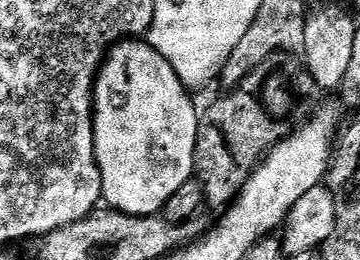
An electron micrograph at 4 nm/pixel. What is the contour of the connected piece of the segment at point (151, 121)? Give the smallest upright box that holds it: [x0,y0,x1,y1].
[94,40,200,216]

